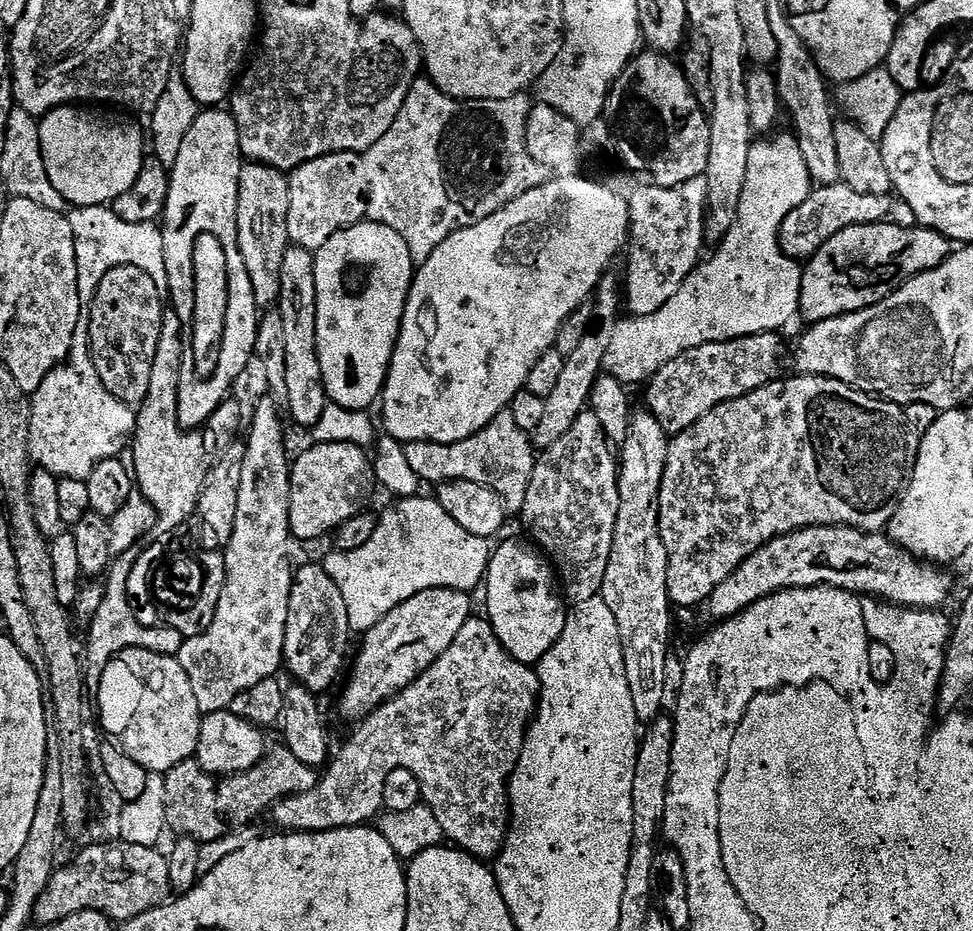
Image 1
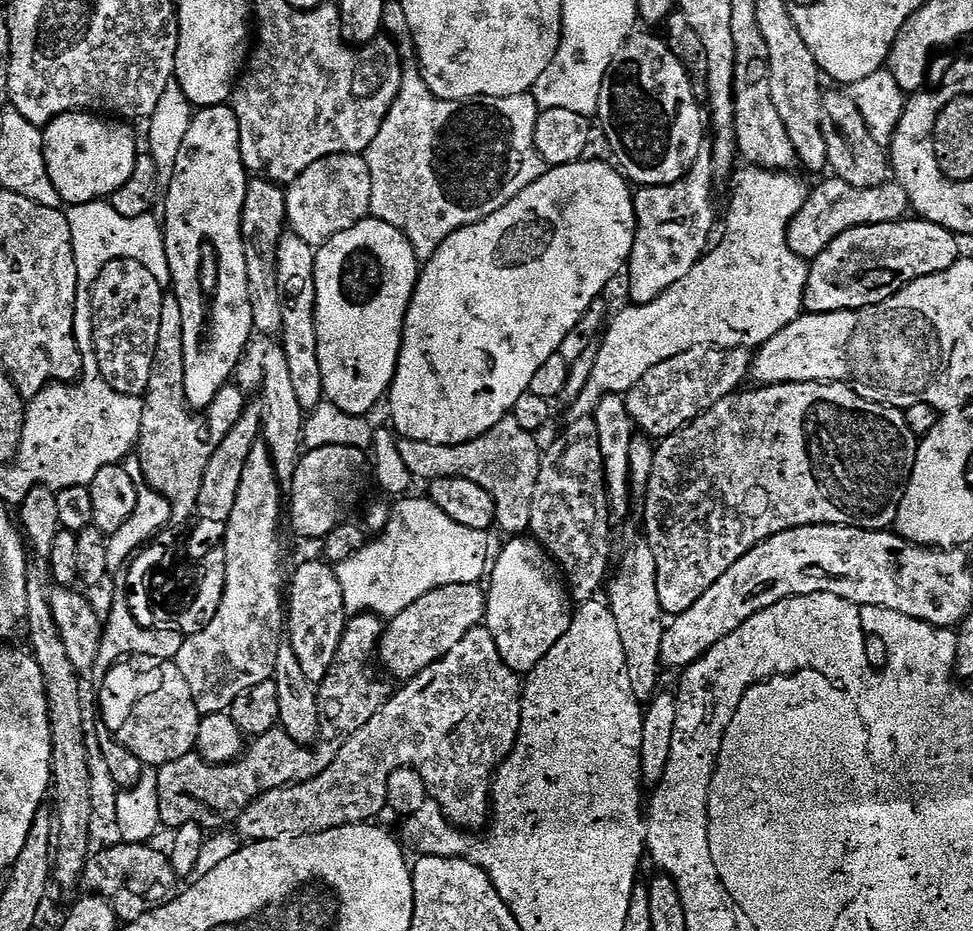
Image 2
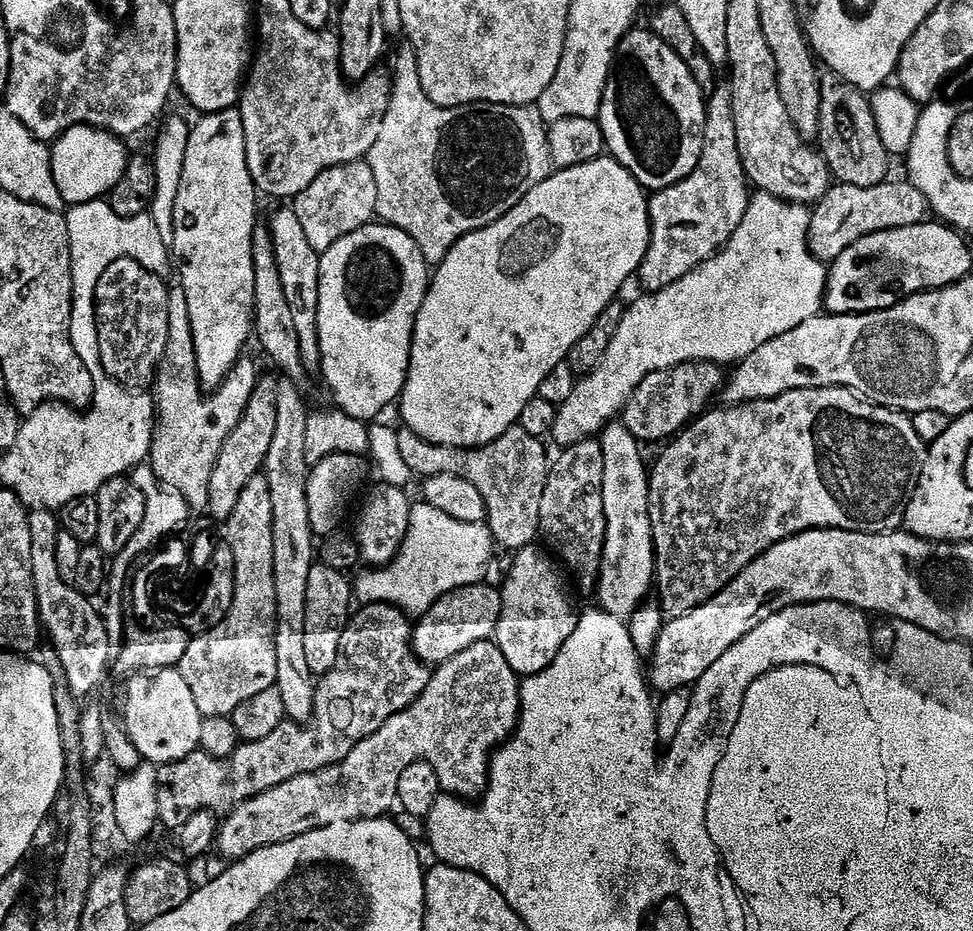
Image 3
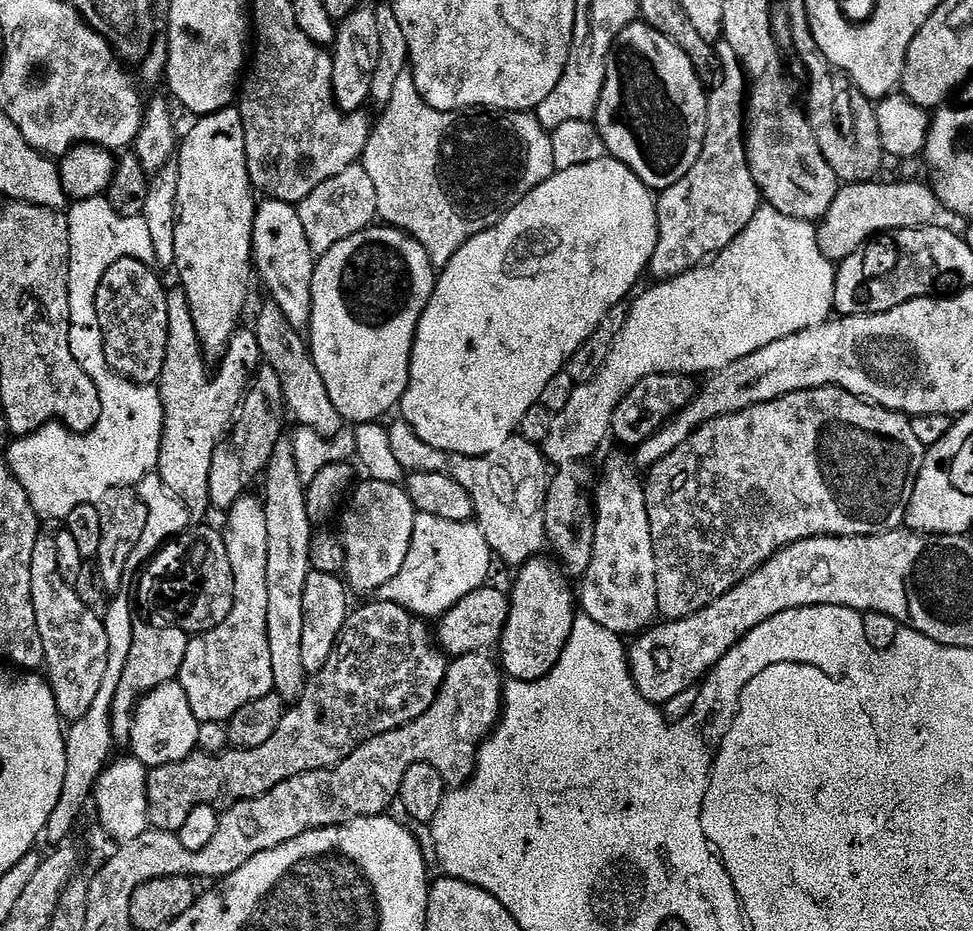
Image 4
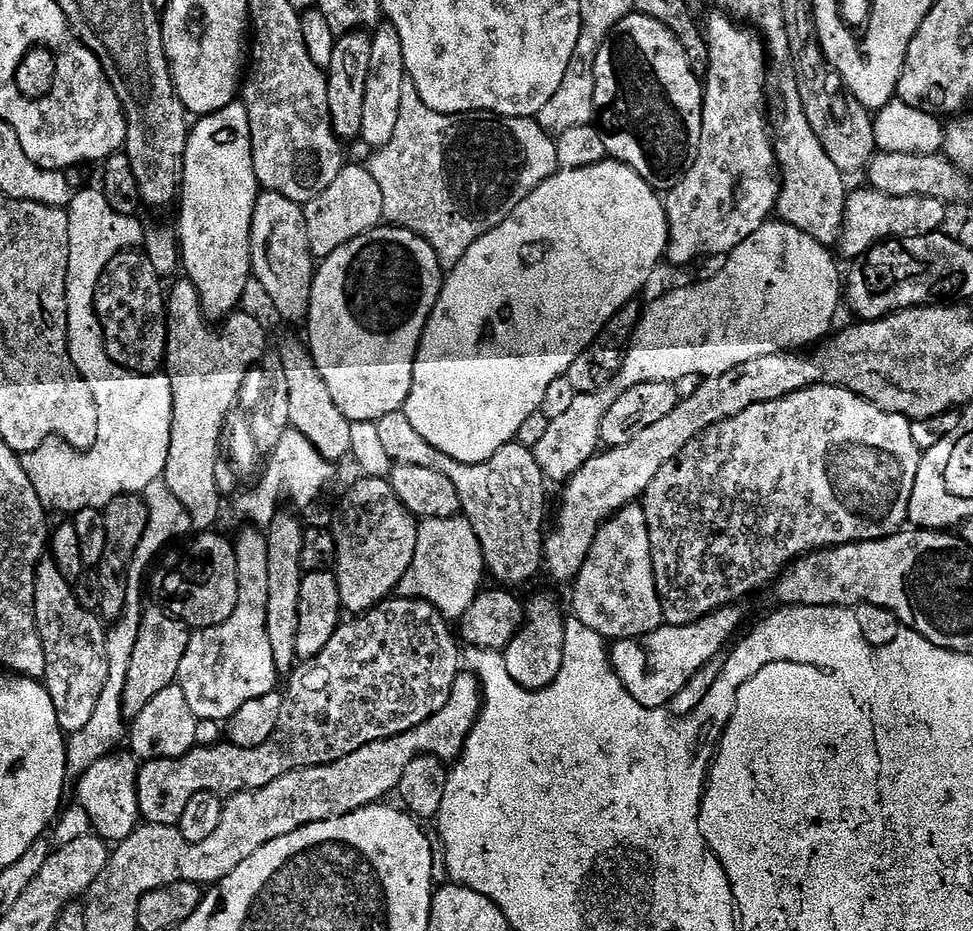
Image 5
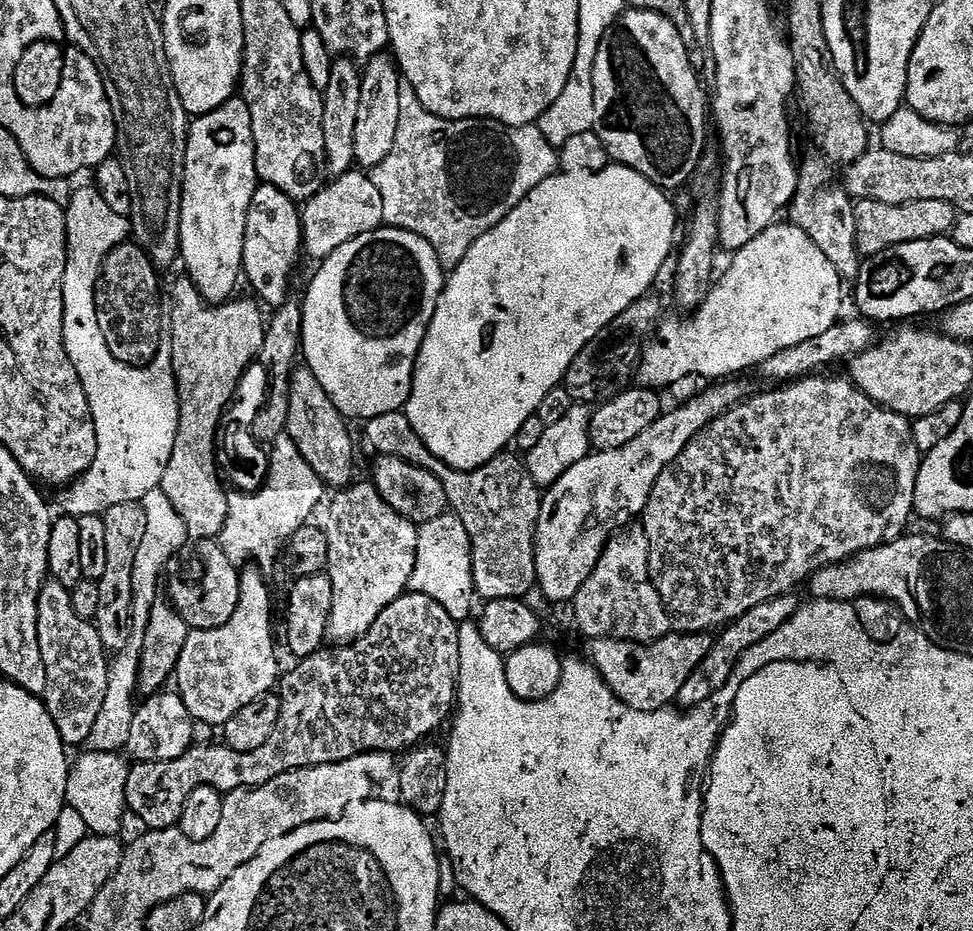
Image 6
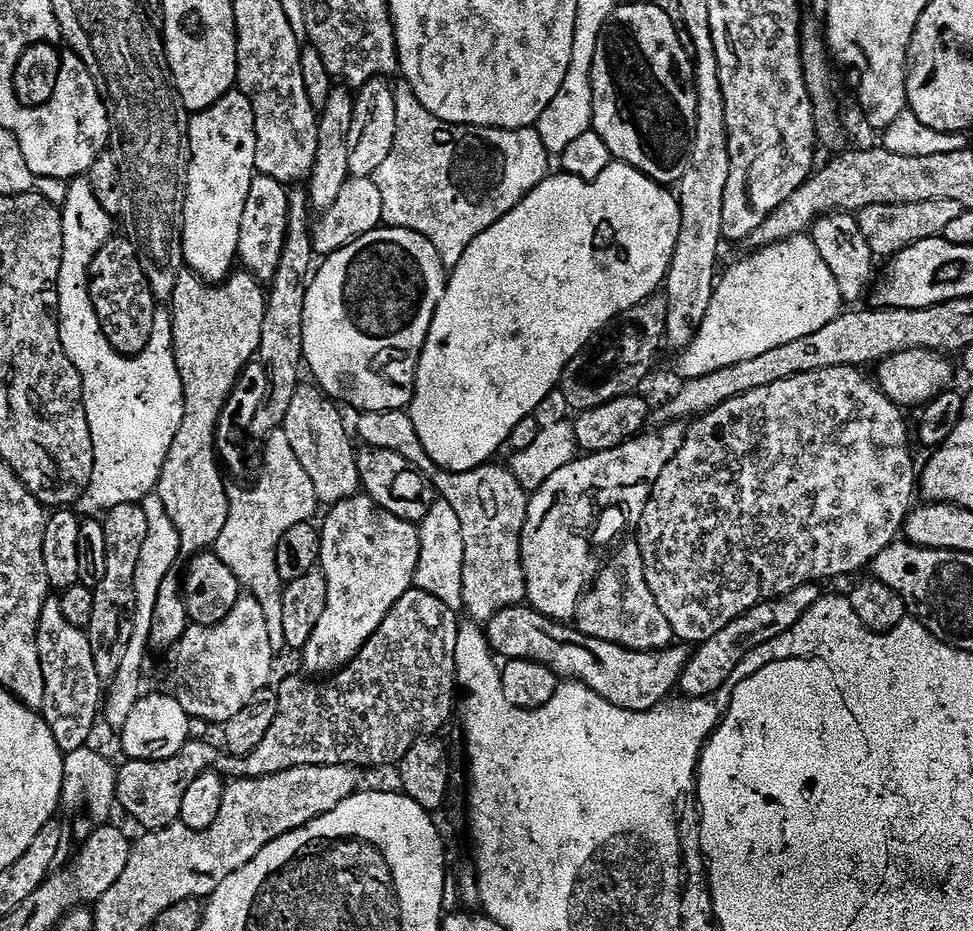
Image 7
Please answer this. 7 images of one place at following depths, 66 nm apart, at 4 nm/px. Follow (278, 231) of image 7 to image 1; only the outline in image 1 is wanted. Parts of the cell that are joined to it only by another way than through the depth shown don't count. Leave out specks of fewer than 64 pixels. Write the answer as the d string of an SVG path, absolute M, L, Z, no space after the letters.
M299 246L289 247L284 257L282 280L285 285L296 287L296 322L291 325L289 346L282 362L284 378L288 386L288 402L292 416L306 430L312 430L330 405L324 371L320 365L320 349L316 347L316 262L309 249Z

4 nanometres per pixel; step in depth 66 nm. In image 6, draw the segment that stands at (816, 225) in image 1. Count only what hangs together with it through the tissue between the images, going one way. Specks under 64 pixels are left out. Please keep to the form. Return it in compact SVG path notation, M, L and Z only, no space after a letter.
M861 200L856 204L856 246L861 257L867 258L876 256L887 248L893 248L895 244L945 235L956 223L957 215L952 204L941 201L918 200L909 204L887 204Z

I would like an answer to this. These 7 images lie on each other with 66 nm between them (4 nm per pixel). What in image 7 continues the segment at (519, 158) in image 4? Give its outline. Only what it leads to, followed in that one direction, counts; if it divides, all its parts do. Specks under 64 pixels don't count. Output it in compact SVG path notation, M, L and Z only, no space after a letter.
M400 82L400 85L397 83L394 89L394 103L397 110L397 136L394 138L390 156L386 158L386 162L382 163L381 168L374 175L378 190L382 193L384 224L390 228L405 228L411 232L422 234L422 238L426 238L430 242L430 246L434 246L434 250L438 250L438 258L444 264L445 269L451 270L458 266L458 262L462 262L462 254L466 254L466 246L470 246L470 242L474 242L474 238L478 238L478 234L482 234L482 230L494 226L494 222L498 222L507 212L514 210L514 206L519 204L529 192L533 192L543 182L545 176L549 175L548 160L550 160L550 154L546 150L546 146L542 146L542 138L536 133L535 127L471 128L465 124L442 122L422 107L414 94L414 90L407 82Z

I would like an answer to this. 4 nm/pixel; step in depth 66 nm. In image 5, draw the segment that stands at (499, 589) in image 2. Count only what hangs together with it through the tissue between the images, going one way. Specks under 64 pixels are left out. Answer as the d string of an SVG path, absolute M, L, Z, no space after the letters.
M536 596L532 601L527 601L524 624L507 648L503 649L506 670L510 670L510 678L514 678L514 682L535 690L550 686L550 682L558 678L558 670L562 670L565 623L566 616L560 613L554 597Z

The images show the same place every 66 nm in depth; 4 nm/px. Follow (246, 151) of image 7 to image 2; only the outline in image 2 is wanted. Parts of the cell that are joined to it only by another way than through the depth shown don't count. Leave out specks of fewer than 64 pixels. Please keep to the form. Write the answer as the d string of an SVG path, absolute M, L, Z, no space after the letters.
M228 104L201 109L193 117L180 149L173 178L168 183L164 196L166 218L164 217L162 227L170 284L171 287L174 286L174 296L178 304L176 308L181 313L184 365L188 368L205 366L196 384L200 387L201 394L210 395L209 397L219 393L229 383L238 367L238 359L244 354L255 331L244 235L241 230L241 216L244 213L249 183L248 169L241 158L241 128L238 126L235 109Z

